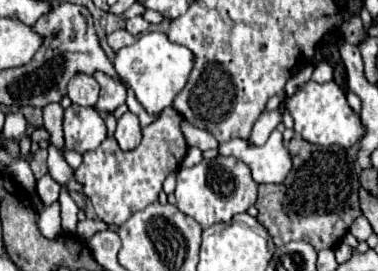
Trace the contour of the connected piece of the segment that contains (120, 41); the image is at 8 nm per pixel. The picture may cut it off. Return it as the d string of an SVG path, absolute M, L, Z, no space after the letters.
M124 29L114 31L114 33L110 33L110 35L108 35L108 45L112 47L112 51L114 51L114 53L116 53L118 49L126 47L126 45L132 45L134 41L136 41L136 37L134 37L134 35L130 35L130 33L126 33Z

